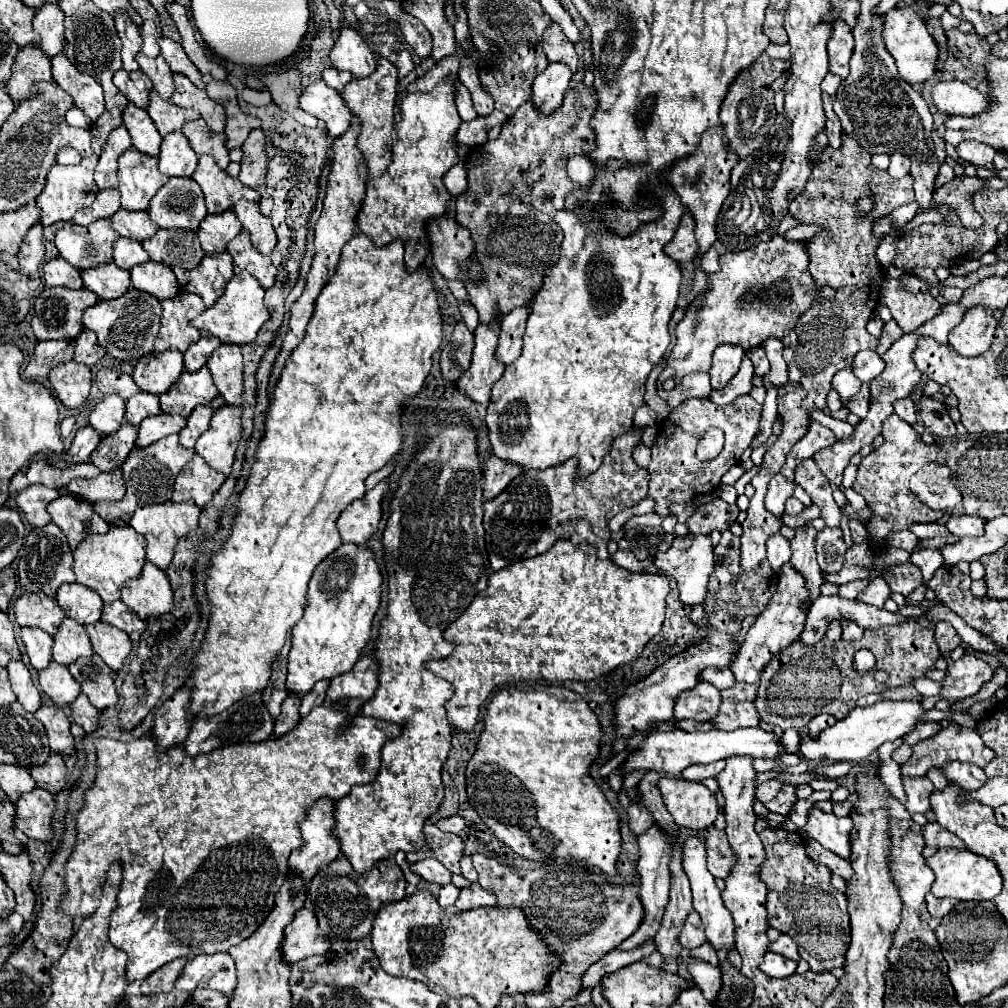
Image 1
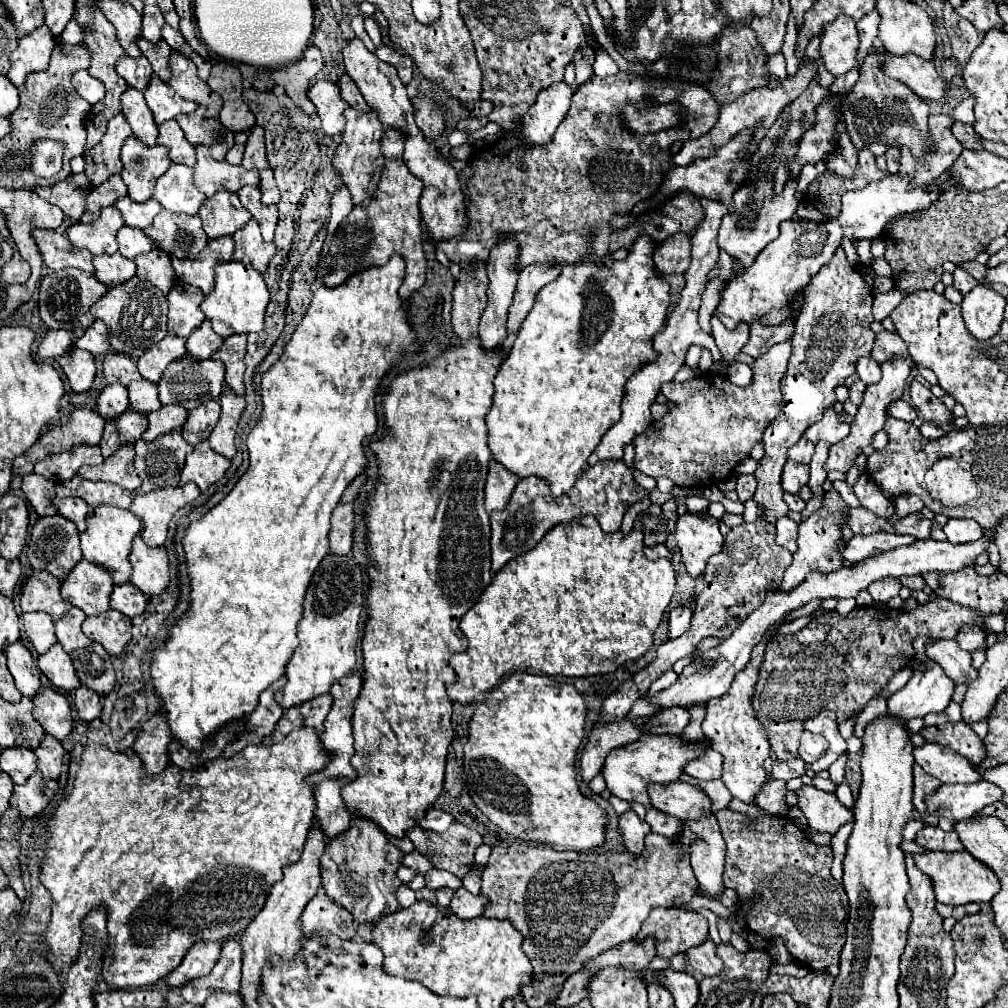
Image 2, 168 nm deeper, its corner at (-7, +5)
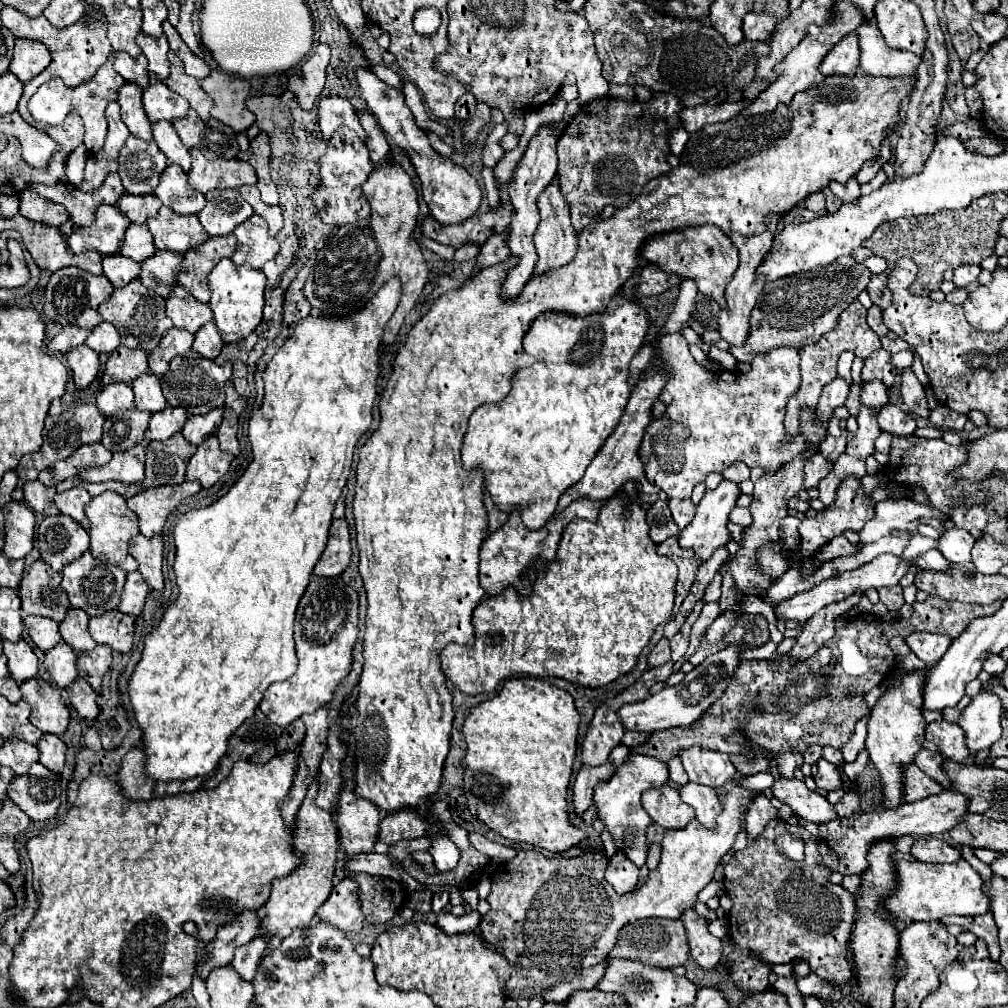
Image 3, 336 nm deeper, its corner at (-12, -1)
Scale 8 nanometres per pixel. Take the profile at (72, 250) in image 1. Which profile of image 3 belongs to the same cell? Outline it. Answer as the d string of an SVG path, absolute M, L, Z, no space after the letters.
M99 205L95 209L95 221L87 227L77 227L69 237L67 245L73 253L97 251L101 255L119 253L123 235L131 221L119 213L117 205Z

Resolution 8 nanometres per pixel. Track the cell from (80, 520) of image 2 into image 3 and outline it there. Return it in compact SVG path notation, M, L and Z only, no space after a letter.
M73 487L73 489L67 489L63 493L57 493L55 495L55 505L57 509L63 513L63 515L69 515L73 517L77 523L81 523L85 529L89 527L89 521L85 517L85 511L83 507L87 505L87 501L91 499L91 495L87 493L87 489L83 487Z

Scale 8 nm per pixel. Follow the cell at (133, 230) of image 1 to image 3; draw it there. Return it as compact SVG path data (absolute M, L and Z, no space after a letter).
M125 193L117 201L117 207L133 223L145 223L147 217L151 217L151 213L159 211L161 201L153 193L147 193L147 195L129 195L129 193Z

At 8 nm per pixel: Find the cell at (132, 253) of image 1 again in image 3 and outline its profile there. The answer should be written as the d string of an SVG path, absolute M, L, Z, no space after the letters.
M131 223L125 233L125 239L123 239L121 255L141 263L147 257L151 257L151 253L155 253L155 245L153 245L153 237L149 233L149 227L143 223L141 225Z

